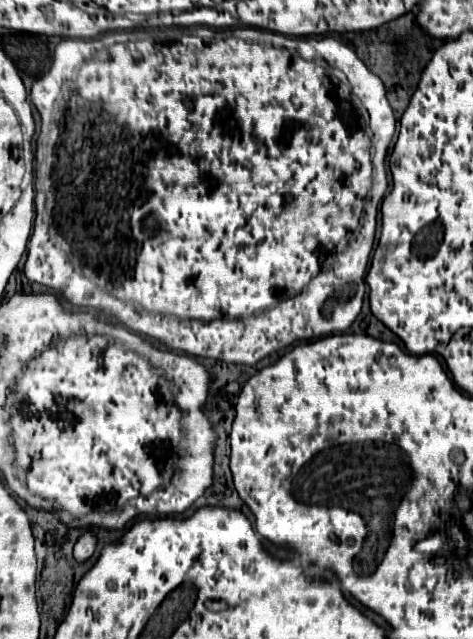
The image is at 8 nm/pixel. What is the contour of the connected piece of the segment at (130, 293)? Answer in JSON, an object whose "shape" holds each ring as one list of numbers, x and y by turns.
{"shape":[[204,27,172,29,172,31,162,33,160,37,156,37,154,33,150,35,150,30,141,28,107,33,86,40,62,39,56,47,54,63,52,63,50,71,32,85,30,99,42,117,42,129,40,129,38,147,36,147,36,227,34,227,34,233,28,243,28,261,24,267,24,273,32,283,40,283,40,285,52,289,54,293,62,293,76,307,98,309,102,315,126,325,130,331,152,337,170,349,176,349,176,351,182,351,188,355,196,355,196,357,212,357,212,359,220,359,226,363,238,363,238,365,256,365,260,359,268,357,272,351,286,349,286,347,294,345,296,341,318,339,318,337,324,337,330,333,346,331,352,325,352,321,358,317,362,303,364,303,364,295,366,295,364,273,366,273,370,253,373,251,379,204,388,188,385,161,388,143,396,133,396,117,386,99,386,89,384,89,382,79,378,75,374,75,362,63,362,59,358,59,358,55,352,51,349,45,335,37,294,39,294,37,284,37,278,33,250,29,250,27,246,27,246,29,204,29]]}

